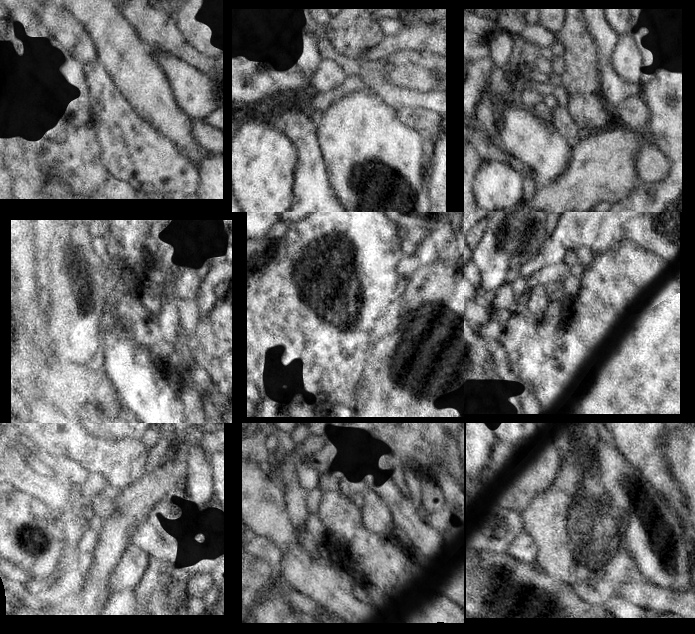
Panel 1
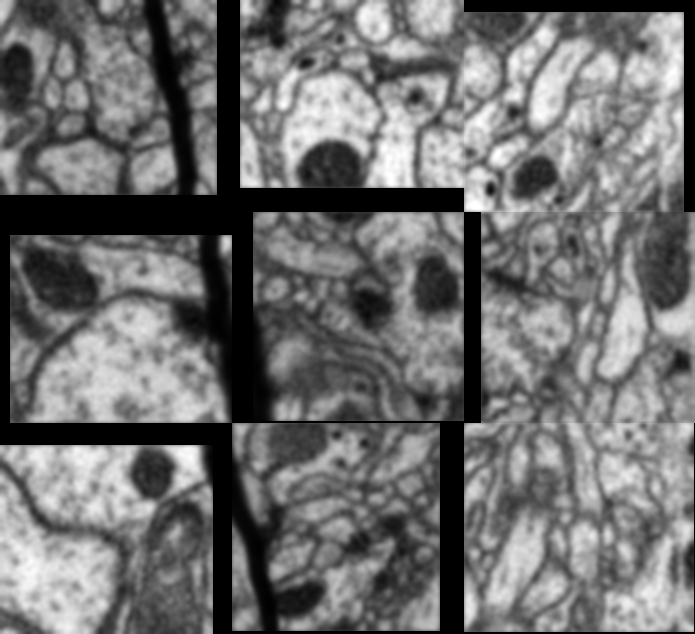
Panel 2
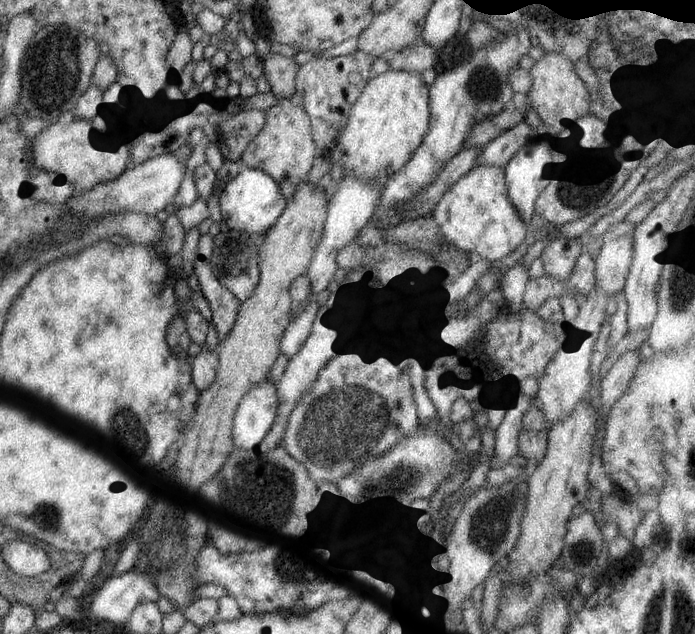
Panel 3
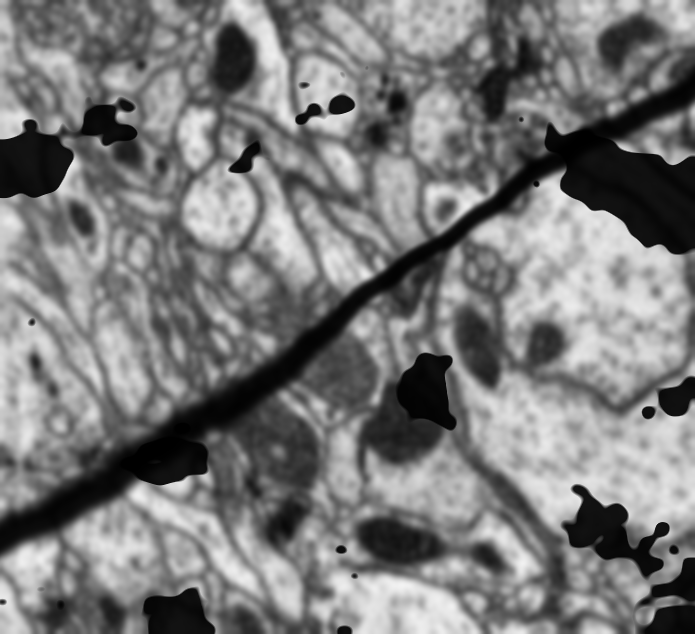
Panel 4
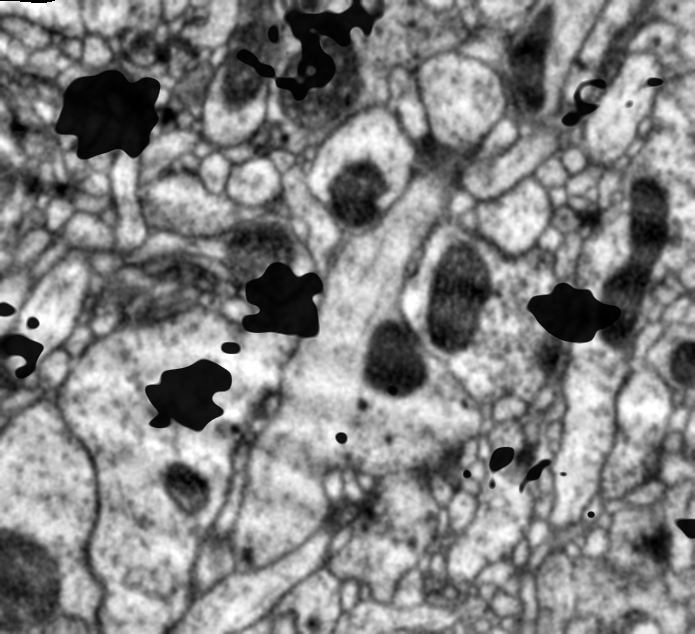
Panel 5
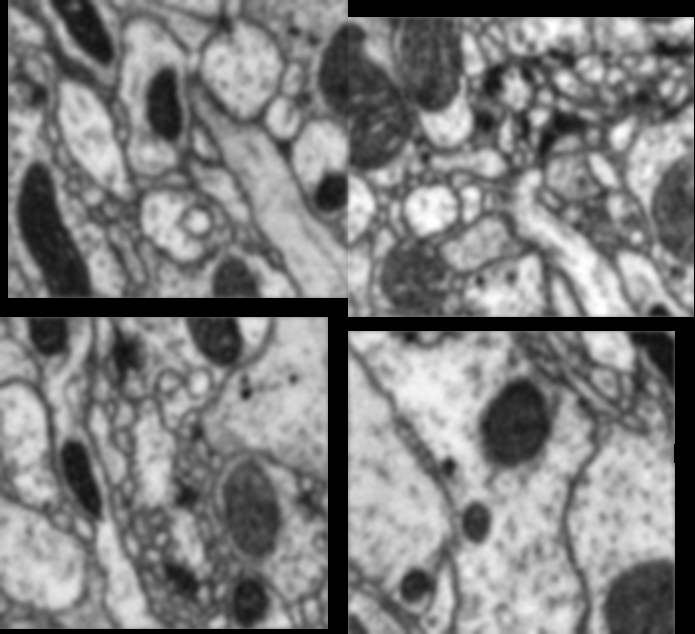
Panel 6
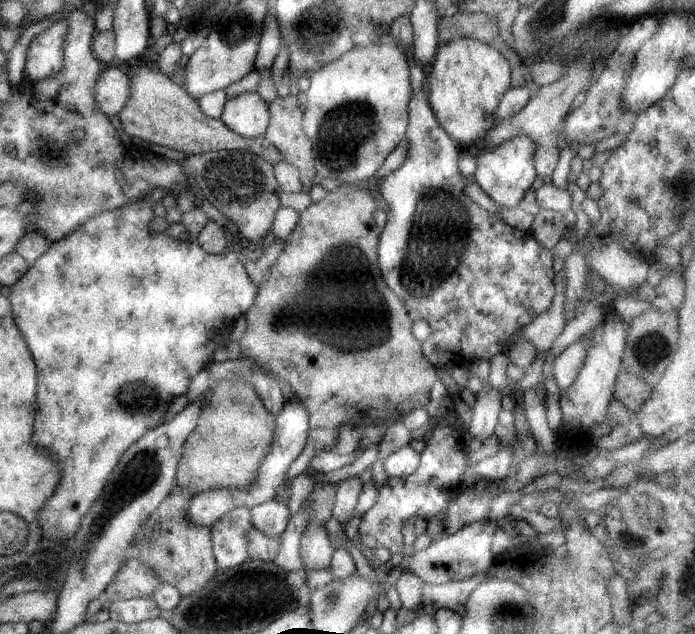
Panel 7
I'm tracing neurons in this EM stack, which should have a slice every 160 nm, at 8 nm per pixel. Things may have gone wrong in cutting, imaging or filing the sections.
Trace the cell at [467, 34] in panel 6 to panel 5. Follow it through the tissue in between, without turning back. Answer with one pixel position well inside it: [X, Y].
[221, 14]

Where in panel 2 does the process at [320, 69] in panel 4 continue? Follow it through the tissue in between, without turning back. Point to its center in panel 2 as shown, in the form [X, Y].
[322, 143]

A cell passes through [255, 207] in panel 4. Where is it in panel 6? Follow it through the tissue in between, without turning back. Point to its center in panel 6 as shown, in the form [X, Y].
[244, 67]

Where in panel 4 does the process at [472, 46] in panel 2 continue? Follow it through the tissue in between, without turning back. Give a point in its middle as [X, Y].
[166, 98]

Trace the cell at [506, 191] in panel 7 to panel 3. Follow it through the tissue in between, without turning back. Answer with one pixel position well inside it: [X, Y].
[527, 171]

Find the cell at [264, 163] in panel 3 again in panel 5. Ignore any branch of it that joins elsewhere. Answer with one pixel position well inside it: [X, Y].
[322, 236]

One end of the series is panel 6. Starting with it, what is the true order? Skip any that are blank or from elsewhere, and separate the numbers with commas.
6, 5, 7, 1, 2, 3, 4

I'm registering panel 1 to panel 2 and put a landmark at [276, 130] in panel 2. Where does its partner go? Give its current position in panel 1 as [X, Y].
[409, 133]

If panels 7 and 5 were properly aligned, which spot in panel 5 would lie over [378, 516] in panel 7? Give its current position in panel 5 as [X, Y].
[453, 556]

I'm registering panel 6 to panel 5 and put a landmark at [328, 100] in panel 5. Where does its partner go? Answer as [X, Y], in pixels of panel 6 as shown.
[356, 126]

